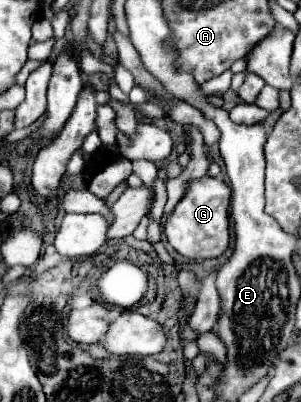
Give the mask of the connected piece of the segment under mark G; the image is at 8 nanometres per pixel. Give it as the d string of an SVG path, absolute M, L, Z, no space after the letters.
M204 176L202 180L194 182L194 186L190 186L186 190L186 196L178 202L178 206L174 208L174 212L166 220L164 234L166 234L166 238L170 242L170 246L176 252L180 252L182 256L186 256L188 260L206 260L206 258L218 258L218 256L222 256L228 250L228 246L230 246L230 218L228 218L228 208L230 208L230 188L220 178Z

